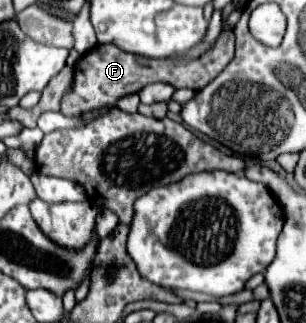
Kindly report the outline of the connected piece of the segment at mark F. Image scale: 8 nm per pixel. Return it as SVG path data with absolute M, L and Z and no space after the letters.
M226 31L218 37L214 49L210 49L206 55L202 55L198 61L182 61L174 63L172 59L146 59L138 57L126 51L120 51L116 45L96 45L90 51L86 51L76 67L74 67L74 81L68 87L68 91L62 95L60 101L60 113L66 117L82 117L84 113L100 111L104 107L114 107L120 97L138 93L142 87L150 83L168 83L176 89L188 87L194 91L204 89L224 67L234 59L234 35L232 31Z

